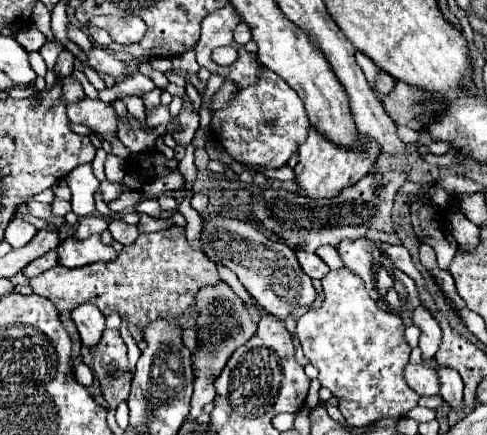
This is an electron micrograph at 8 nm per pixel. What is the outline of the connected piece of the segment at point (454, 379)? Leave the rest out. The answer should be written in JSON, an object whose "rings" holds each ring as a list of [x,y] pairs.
{"rings":[[[434,359],[428,361],[430,367],[434,367],[438,371],[438,377],[440,377],[440,395],[442,399],[456,411],[462,411],[464,409],[464,399],[462,399],[462,389],[464,389],[464,383],[460,379],[458,373],[454,373],[454,369],[438,369],[438,365],[434,365]]]}

